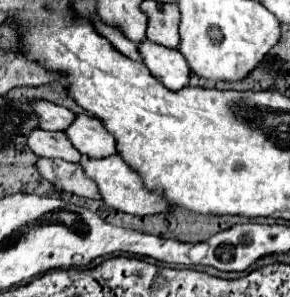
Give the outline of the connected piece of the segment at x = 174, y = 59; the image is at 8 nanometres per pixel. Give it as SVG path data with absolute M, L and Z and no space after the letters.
M144 40L140 44L140 54L148 70L156 80L160 80L168 90L182 90L190 80L190 68L178 50L162 48L160 44L150 44Z

